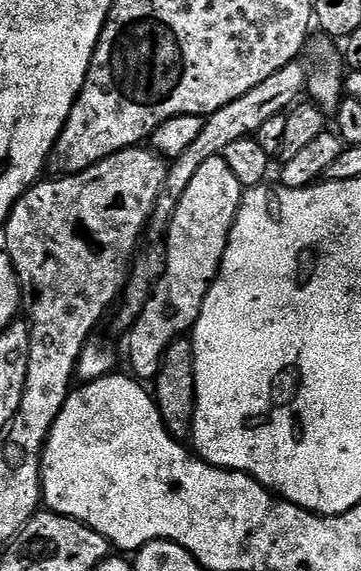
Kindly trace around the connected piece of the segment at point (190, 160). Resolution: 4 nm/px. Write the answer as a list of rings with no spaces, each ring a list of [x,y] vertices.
[[[298,60],[291,61],[285,67],[281,67],[281,71],[269,75],[269,79],[265,79],[265,83],[253,87],[253,91],[245,91],[245,95],[241,95],[241,99],[233,99],[233,103],[221,107],[221,111],[210,114],[203,122],[201,135],[197,135],[195,142],[170,162],[167,178],[162,191],[159,192],[159,198],[149,222],[149,237],[151,233],[151,241],[155,245],[149,246],[147,250],[144,248],[132,264],[127,284],[124,285],[123,292],[117,302],[117,308],[114,310],[117,332],[126,334],[134,327],[141,311],[145,311],[145,303],[149,303],[151,292],[154,291],[155,284],[159,282],[159,277],[163,273],[165,264],[163,244],[167,231],[170,229],[171,220],[177,211],[177,203],[181,203],[181,195],[185,195],[185,187],[189,187],[189,179],[193,179],[197,167],[201,167],[201,163],[205,163],[205,159],[213,159],[223,154],[225,147],[229,147],[229,143],[235,142],[236,139],[258,134],[259,128],[268,119],[286,114],[287,110],[304,96],[309,69],[306,64],[299,64]]]

